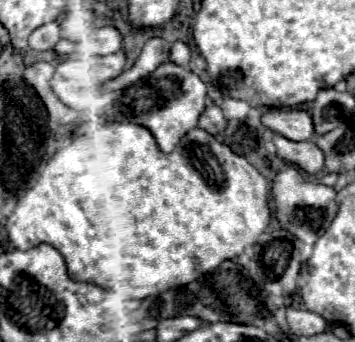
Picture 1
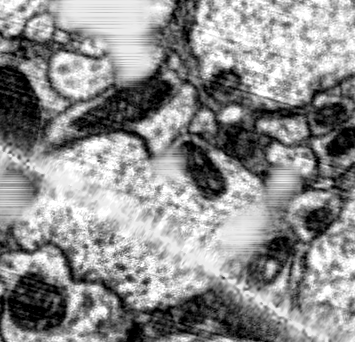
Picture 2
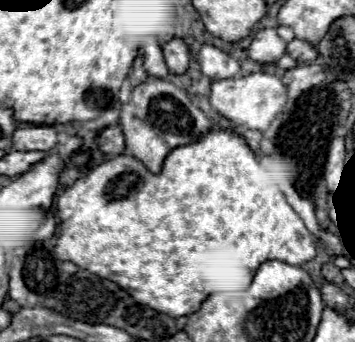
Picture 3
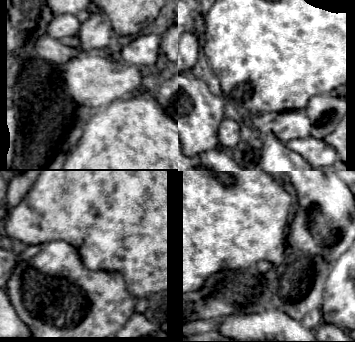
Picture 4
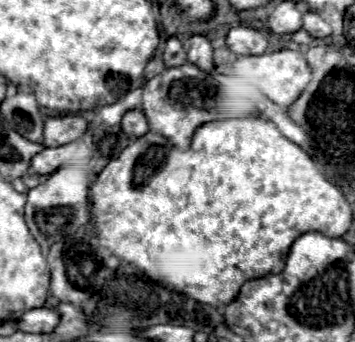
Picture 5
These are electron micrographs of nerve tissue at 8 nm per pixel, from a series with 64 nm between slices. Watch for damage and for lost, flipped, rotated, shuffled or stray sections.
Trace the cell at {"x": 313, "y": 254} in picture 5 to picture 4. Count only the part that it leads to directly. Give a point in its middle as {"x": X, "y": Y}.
{"x": 73, "y": 312}

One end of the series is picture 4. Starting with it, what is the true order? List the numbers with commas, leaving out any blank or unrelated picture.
4, 3, 5, 1, 2

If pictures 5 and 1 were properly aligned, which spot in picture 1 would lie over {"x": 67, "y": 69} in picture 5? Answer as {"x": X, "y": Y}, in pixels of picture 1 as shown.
{"x": 280, "y": 66}

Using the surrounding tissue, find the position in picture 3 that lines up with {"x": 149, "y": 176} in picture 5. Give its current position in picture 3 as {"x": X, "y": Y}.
{"x": 115, "y": 201}

